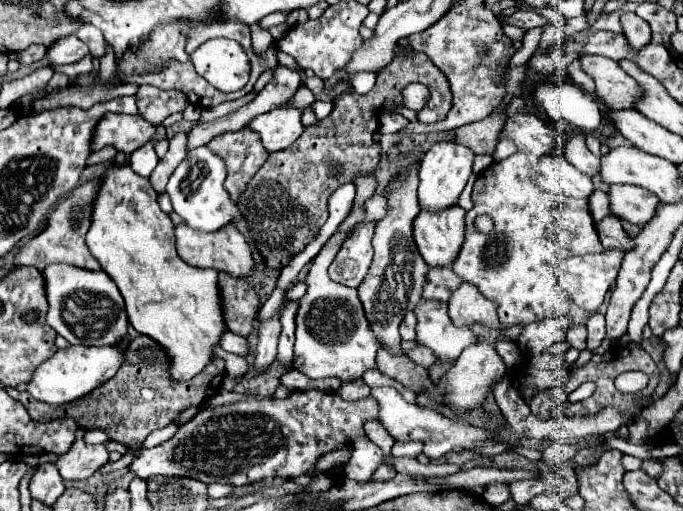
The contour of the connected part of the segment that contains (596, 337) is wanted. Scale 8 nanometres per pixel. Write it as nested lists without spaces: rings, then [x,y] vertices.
[[[592,313],[588,323],[586,323],[586,329],[588,329],[588,349],[594,351],[602,343],[602,339],[606,337],[604,315],[602,313]]]

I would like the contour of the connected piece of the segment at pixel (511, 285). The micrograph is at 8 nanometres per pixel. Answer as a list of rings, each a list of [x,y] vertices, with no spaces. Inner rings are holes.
[[[516,151],[502,161],[494,161],[478,175],[472,189],[476,207],[466,213],[466,241],[458,261],[452,265],[458,277],[476,285],[484,297],[498,303],[498,317],[506,327],[557,316],[570,317],[569,314],[574,324],[579,324],[576,309],[590,312],[578,307],[568,293],[562,291],[554,271],[566,257],[602,251],[588,201],[574,201],[538,187],[536,165],[538,161],[528,164],[526,153]],[[478,215],[492,217],[494,229],[490,233],[476,229],[474,221]]]

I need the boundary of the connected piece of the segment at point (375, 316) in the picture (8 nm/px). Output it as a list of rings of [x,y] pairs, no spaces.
[[[418,169],[410,173],[410,181],[394,193],[394,209],[390,209],[390,217],[376,225],[376,233],[372,239],[374,245],[374,263],[370,267],[370,273],[366,275],[366,281],[358,287],[358,297],[364,305],[366,319],[370,321],[370,327],[374,335],[388,347],[388,351],[396,357],[400,353],[400,333],[398,327],[408,311],[416,307],[416,303],[422,299],[422,289],[426,285],[426,273],[428,265],[422,261],[422,255],[418,253],[418,247],[414,243],[412,235],[412,223],[420,213],[420,205],[416,199],[416,187],[418,187]]]

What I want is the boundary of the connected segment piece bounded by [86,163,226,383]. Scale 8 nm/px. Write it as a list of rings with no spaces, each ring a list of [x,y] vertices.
[[[128,163],[120,167],[106,165],[106,179],[100,185],[98,197],[94,201],[94,223],[90,233],[86,235],[86,245],[90,253],[98,259],[100,267],[112,277],[116,287],[120,289],[130,325],[140,333],[154,339],[170,359],[170,379],[172,381],[188,381],[204,371],[204,367],[214,357],[214,347],[220,343],[220,337],[226,331],[222,297],[218,287],[218,271],[216,269],[198,269],[186,265],[174,247],[174,225],[170,217],[160,209],[158,195],[152,189],[146,177],[136,175]]]

